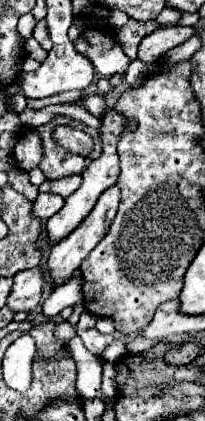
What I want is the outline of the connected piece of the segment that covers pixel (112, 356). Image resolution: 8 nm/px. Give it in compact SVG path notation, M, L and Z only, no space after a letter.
M117 339L112 342L101 354L101 356L108 362L116 363L127 355L125 344Z

